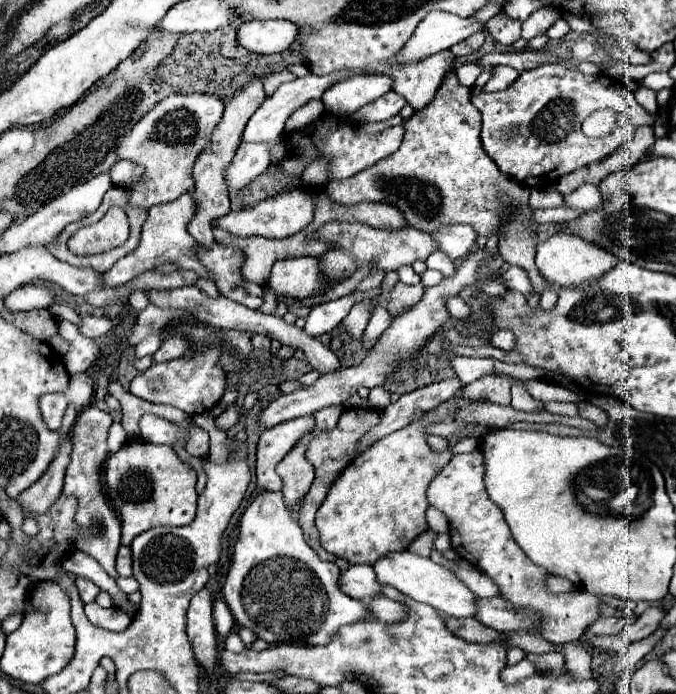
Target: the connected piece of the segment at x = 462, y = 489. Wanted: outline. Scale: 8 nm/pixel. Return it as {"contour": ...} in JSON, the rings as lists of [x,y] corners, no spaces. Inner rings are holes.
{"contour":[[[480,451],[454,455],[450,463],[444,465],[444,469],[432,479],[428,487],[428,501],[448,517],[452,549],[460,559],[466,559],[492,577],[500,587],[502,597],[512,605],[542,613],[540,635],[546,641],[556,645],[578,641],[586,627],[600,617],[600,607],[604,601],[598,595],[590,595],[586,591],[554,595],[546,589],[546,571],[522,553],[518,543],[512,539],[502,509],[488,497],[484,489],[484,457]]]}

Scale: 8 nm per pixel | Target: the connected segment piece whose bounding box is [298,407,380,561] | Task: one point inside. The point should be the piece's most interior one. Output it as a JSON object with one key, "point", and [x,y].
{"point":[330,451]}

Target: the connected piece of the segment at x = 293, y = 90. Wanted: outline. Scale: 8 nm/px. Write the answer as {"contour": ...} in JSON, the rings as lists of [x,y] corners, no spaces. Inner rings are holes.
{"contour":[[[348,69],[348,71],[338,71],[338,73],[330,73],[330,75],[306,75],[302,79],[296,79],[296,81],[290,81],[290,83],[284,83],[280,85],[280,89],[268,97],[260,109],[250,117],[250,121],[246,123],[246,129],[242,133],[242,143],[266,143],[270,145],[270,155],[272,155],[272,163],[280,163],[284,157],[286,157],[286,149],[282,145],[282,133],[284,133],[284,123],[286,119],[290,117],[290,113],[294,109],[298,109],[300,105],[304,105],[306,101],[310,99],[320,99],[322,97],[322,91],[330,89],[330,85],[346,79],[346,77],[354,77],[354,75],[364,75],[364,71],[354,71],[354,69]]]}

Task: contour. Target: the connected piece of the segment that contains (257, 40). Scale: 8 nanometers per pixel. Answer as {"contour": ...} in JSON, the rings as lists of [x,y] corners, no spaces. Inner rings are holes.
{"contour":[[[288,19],[246,21],[238,29],[238,43],[252,53],[284,53],[296,39],[298,27]]]}

